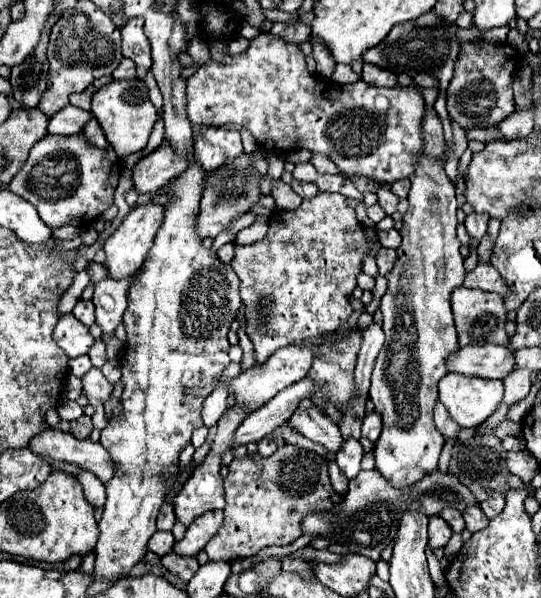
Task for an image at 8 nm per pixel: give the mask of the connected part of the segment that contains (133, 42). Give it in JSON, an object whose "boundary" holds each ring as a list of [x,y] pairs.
{"boundary":[[[141,17],[129,19],[121,29],[123,57],[129,57],[137,65],[137,79],[145,81],[145,73],[151,69],[151,45],[145,37]]]}

